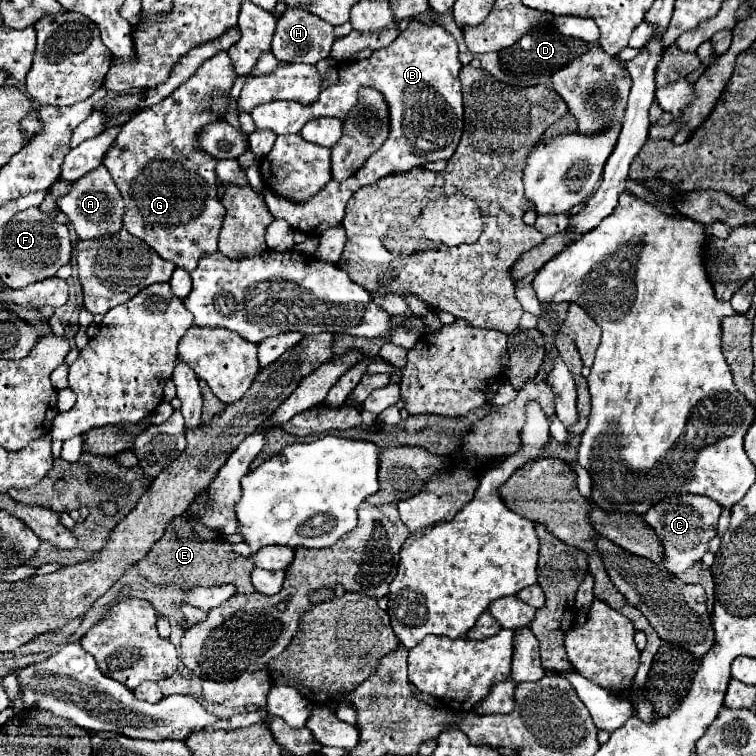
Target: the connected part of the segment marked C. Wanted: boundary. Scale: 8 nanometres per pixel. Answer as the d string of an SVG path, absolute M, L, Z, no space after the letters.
M680 494L680 496L668 496L662 502L654 504L644 520L654 528L654 532L660 536L660 542L664 546L664 566L670 572L682 572L688 566L692 566L692 556L702 556L706 552L706 544L716 534L716 524L720 518L720 504L696 494Z

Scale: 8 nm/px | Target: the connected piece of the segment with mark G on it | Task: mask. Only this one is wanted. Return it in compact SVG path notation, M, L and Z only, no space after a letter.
M218 52L170 96L134 114L104 156L104 166L126 202L124 228L144 240L160 258L188 272L202 256L218 250L218 232L224 220L224 206L216 192L218 160L196 148L196 136L204 124L228 114L234 80L232 60L226 52Z

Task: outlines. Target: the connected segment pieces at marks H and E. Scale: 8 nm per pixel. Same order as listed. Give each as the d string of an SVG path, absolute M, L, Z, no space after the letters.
M288 8L276 24L274 40L272 40L272 54L278 60L284 62L306 62L306 64L318 64L330 54L332 42L334 42L334 26L320 20L318 16L302 10L302 8Z
M208 490L200 492L194 504L190 504L190 508L184 514L170 520L164 536L134 566L140 576L148 578L156 586L178 586L184 592L188 592L194 586L234 584L238 593L252 594L254 588L250 582L250 574L254 570L254 562L248 556L236 554L232 550L232 544L226 542L218 532L200 534L194 532L194 528L180 528L180 526L204 526L198 518L198 510L204 506L206 498L208 498Z

